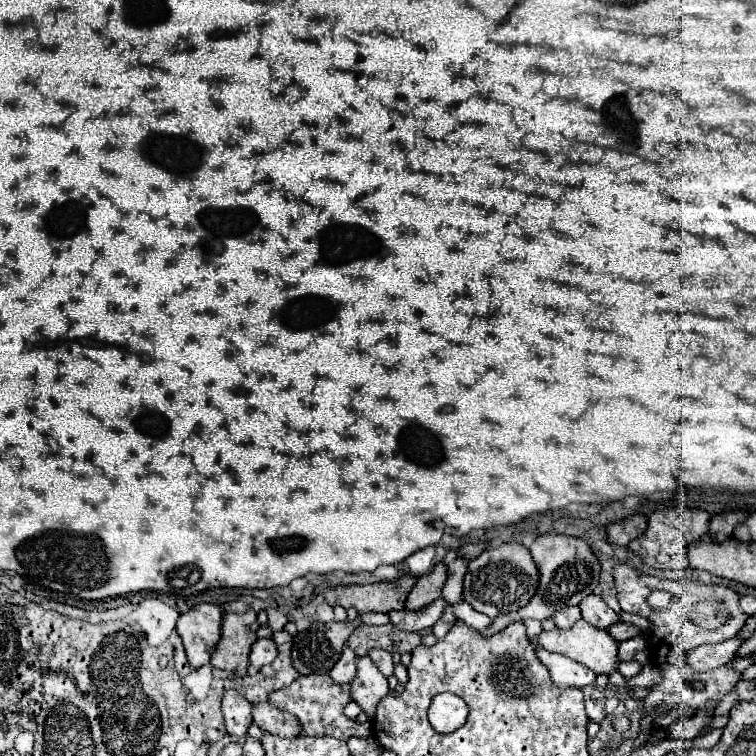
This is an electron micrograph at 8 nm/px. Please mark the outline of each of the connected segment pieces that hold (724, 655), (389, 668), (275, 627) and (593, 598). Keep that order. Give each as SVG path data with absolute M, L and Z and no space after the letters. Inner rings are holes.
M732 637L730 641L722 641L716 645L700 645L686 653L686 663L694 671L712 671L724 667L732 661L734 651L740 647L740 639Z
M371 649L370 657L374 659L374 663L385 677L393 674L395 665L391 653L384 649Z
M266 609L266 613L268 613L268 625L270 625L272 631L282 631L284 625L288 623L286 615L282 615L282 613L276 611L276 609Z
M590 595L580 603L582 609L582 617L584 621L588 621L590 625L594 625L596 629L608 629L610 625L620 621L620 615L614 613L612 609L606 607L606 603L598 597L598 595Z

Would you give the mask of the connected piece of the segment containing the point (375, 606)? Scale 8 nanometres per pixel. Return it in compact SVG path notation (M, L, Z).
M404 575L396 581L386 581L386 583L334 587L326 591L326 603L332 607L342 605L344 609L356 609L360 615L402 611L404 601L414 585L416 585L416 577Z

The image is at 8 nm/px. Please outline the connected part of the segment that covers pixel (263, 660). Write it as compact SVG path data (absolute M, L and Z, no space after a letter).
M258 639L250 651L250 665L254 669L260 669L264 665L270 665L276 659L276 655L278 655L278 651L276 651L276 645L272 639Z

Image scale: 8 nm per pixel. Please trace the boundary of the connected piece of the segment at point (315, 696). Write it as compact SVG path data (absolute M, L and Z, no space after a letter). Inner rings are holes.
M312 673L312 675L300 675L292 685L280 689L280 691L272 691L268 695L268 703L280 711L288 711L292 713L298 723L300 723L300 735L302 737L336 737L340 741L348 741L350 737L370 737L372 735L372 727L370 723L356 723L354 719L348 719L344 715L344 707L346 703L350 703L350 685L338 685L334 683L328 675L322 673Z

